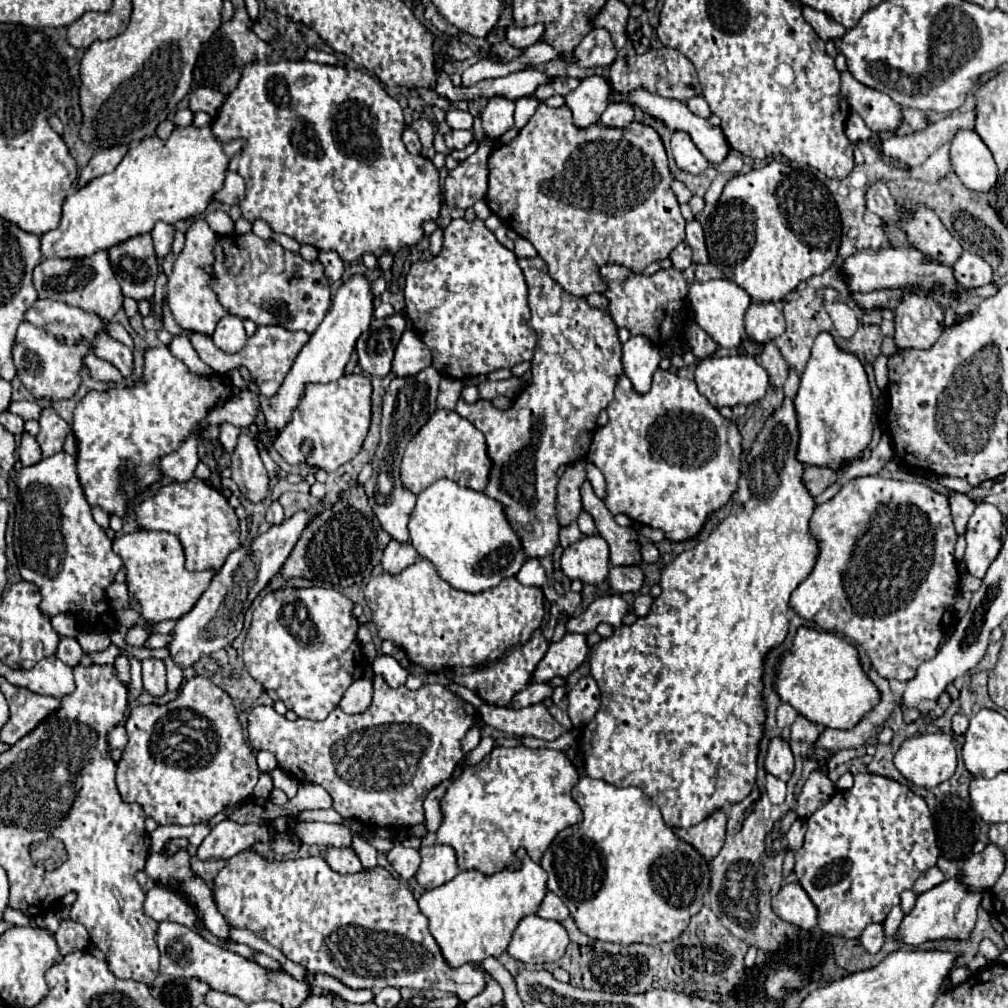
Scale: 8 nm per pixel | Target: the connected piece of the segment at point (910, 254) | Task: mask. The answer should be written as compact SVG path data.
M888 247L882 251L858 251L842 261L840 273L846 277L850 291L874 291L874 289L892 289L892 287L908 287L908 283L920 283L920 279L936 279L936 283L944 283L946 291L958 287L952 269L942 263L924 263L924 255L918 249L900 249Z

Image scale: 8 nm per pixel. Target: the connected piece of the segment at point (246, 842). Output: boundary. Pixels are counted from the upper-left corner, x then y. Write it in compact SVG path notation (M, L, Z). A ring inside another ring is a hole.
M226 819L218 823L210 831L210 835L200 843L198 857L200 859L230 859L262 841L270 841L266 825L256 825L256 823L240 825L232 819Z

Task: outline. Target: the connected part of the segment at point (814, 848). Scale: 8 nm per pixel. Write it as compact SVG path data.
M854 775L854 787L836 791L806 823L808 831L802 849L796 851L794 873L818 909L818 929L828 935L856 939L870 923L882 923L890 909L900 903L900 893L912 889L920 873L936 865L938 859L936 833L924 799L888 777Z

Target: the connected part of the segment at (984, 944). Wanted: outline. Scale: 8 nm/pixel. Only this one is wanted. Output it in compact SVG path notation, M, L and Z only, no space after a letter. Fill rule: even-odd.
M988 938L983 939L979 945L979 952L984 956L988 961L996 961L1000 956L1001 952L998 948L992 943Z

